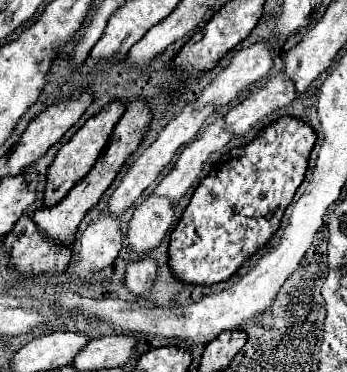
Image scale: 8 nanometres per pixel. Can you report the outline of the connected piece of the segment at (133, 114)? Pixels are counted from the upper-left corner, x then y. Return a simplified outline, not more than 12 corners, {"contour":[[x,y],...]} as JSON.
{"contour":[[126,107],[106,149],[60,203],[34,213],[54,239],[74,243],[82,217],[146,135],[152,109]]}

